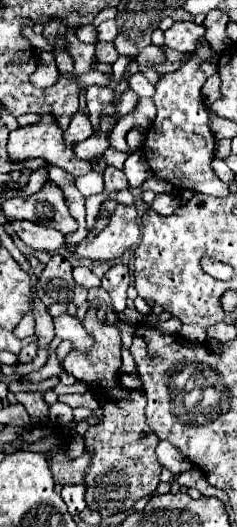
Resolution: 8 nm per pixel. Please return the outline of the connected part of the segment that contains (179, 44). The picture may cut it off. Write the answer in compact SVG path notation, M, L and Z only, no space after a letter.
M177 21L173 23L171 29L165 31L163 47L169 47L181 53L191 53L197 47L197 39L203 35L205 35L203 25L197 25L195 21Z

